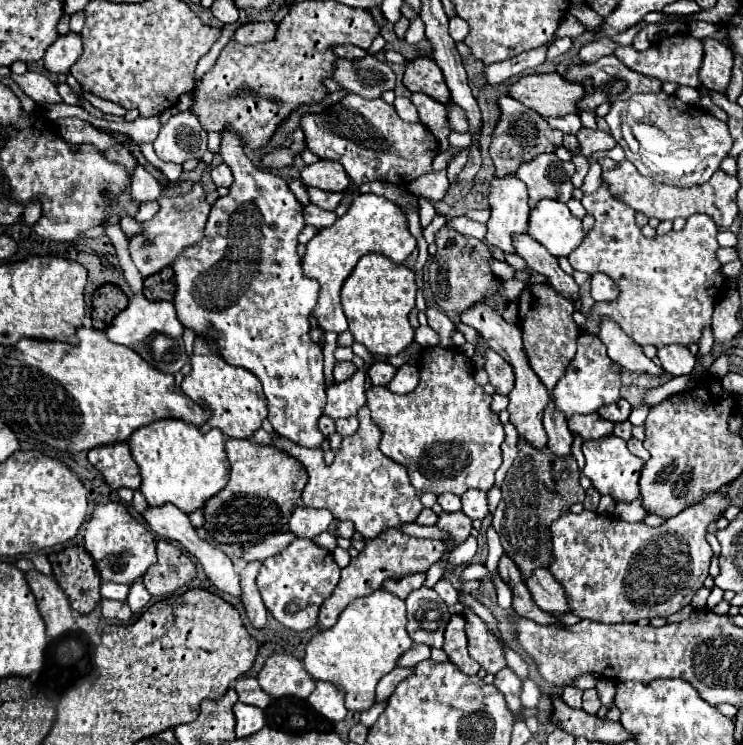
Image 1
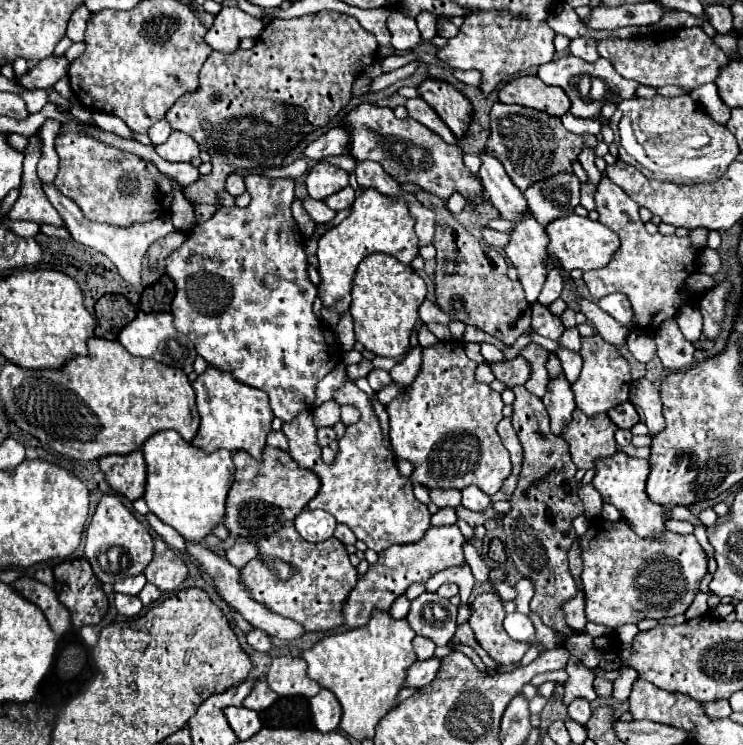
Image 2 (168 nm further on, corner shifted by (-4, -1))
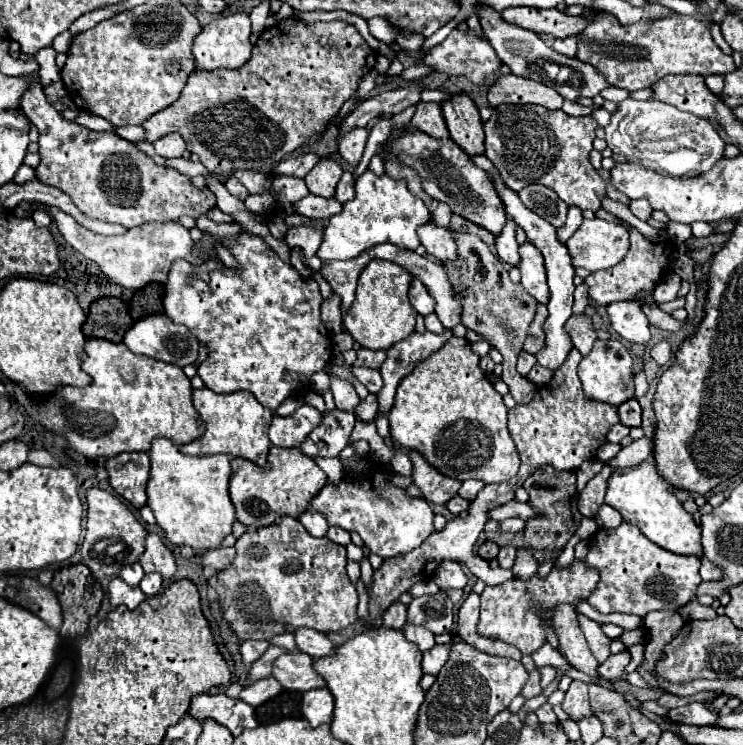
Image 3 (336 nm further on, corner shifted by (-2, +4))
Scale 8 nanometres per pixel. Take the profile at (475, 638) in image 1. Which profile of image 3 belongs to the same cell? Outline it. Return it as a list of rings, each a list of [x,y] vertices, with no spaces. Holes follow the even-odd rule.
[[[574,560],[572,568],[552,570],[546,578],[538,578],[534,574],[534,578],[528,582],[528,586],[518,578],[512,578],[500,586],[486,586],[480,596],[482,604],[480,604],[478,634],[512,644],[522,654],[532,654],[546,642],[546,634],[534,612],[536,606],[540,610],[548,610],[548,614],[550,614],[550,610],[556,604],[562,604],[562,602],[574,604],[578,598],[588,598],[588,594],[592,592],[596,582],[598,582],[598,570],[586,568],[580,560]]]

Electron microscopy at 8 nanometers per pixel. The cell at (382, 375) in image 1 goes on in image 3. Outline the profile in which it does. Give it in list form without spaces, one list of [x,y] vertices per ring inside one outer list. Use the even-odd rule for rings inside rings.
[[[352,368],[354,376],[358,376],[358,380],[374,394],[380,392],[382,388],[382,376],[378,370],[370,370],[370,368]]]

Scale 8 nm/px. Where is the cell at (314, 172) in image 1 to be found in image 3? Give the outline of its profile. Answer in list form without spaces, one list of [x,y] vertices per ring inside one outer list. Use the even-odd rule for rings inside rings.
[[[322,158],[304,178],[308,190],[316,196],[324,196],[324,198],[330,198],[334,196],[334,190],[336,190],[336,184],[342,176],[342,168],[338,162],[334,160],[326,160]]]

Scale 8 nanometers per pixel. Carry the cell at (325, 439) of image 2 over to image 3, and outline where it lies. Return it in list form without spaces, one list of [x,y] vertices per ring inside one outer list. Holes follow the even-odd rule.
[[[334,410],[332,414],[324,414],[324,420],[320,426],[316,426],[306,440],[300,444],[300,450],[306,456],[338,456],[340,450],[348,444],[350,432],[356,424],[354,414]]]

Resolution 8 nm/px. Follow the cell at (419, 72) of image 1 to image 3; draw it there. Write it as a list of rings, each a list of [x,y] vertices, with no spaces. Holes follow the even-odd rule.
[[[464,92],[452,94],[448,100],[440,102],[446,126],[450,130],[450,138],[468,154],[484,152],[484,130],[476,104]]]

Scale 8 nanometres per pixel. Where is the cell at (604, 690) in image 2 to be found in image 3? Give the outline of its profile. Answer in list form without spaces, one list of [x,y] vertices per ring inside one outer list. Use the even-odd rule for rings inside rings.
[[[620,652],[616,656],[610,656],[604,664],[600,664],[598,674],[600,674],[600,678],[614,682],[624,674],[624,668],[628,666],[628,662],[630,662],[630,656],[626,652]]]

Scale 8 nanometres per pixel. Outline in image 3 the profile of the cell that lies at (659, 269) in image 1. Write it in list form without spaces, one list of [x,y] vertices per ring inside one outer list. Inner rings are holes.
[[[622,222],[622,226],[630,232],[630,250],[628,250],[626,258],[608,270],[598,270],[598,272],[584,278],[584,284],[588,286],[590,298],[596,300],[598,304],[610,304],[616,300],[636,300],[636,294],[654,290],[662,278],[662,272],[666,272],[672,262],[672,254],[674,254],[672,242],[656,244],[656,242],[650,242],[648,238],[644,238],[638,232],[638,228],[630,226],[628,222]]]

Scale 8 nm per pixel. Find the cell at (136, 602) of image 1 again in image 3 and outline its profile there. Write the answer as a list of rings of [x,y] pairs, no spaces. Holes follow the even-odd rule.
[[[146,574],[142,578],[142,584],[140,584],[140,590],[146,594],[146,596],[156,596],[162,588],[162,578],[158,574]]]

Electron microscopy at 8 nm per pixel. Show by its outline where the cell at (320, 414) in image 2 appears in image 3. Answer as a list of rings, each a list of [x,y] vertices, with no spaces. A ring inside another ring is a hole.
[[[304,404],[292,416],[286,418],[274,416],[268,436],[274,446],[282,446],[282,448],[300,446],[302,440],[308,436],[308,432],[322,422],[322,418],[324,418],[322,412]]]

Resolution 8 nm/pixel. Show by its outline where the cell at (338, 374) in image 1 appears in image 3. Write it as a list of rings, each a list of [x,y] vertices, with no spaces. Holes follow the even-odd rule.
[[[360,348],[354,366],[380,368],[380,366],[384,364],[384,360],[386,360],[386,352],[382,352],[382,350],[366,350],[366,348]]]

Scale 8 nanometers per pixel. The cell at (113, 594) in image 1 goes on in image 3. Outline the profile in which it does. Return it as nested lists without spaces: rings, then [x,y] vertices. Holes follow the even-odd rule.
[[[136,562],[136,564],[132,564],[132,566],[122,568],[120,578],[122,578],[128,586],[138,586],[138,584],[140,584],[140,580],[144,578],[144,570],[142,570],[142,566]]]

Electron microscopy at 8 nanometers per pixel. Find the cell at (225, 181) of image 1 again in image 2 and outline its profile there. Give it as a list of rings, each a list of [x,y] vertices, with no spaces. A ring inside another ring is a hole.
[[[232,173],[228,179],[226,179],[226,191],[232,195],[232,197],[238,197],[246,191],[246,185],[244,185],[244,177],[240,173]]]

